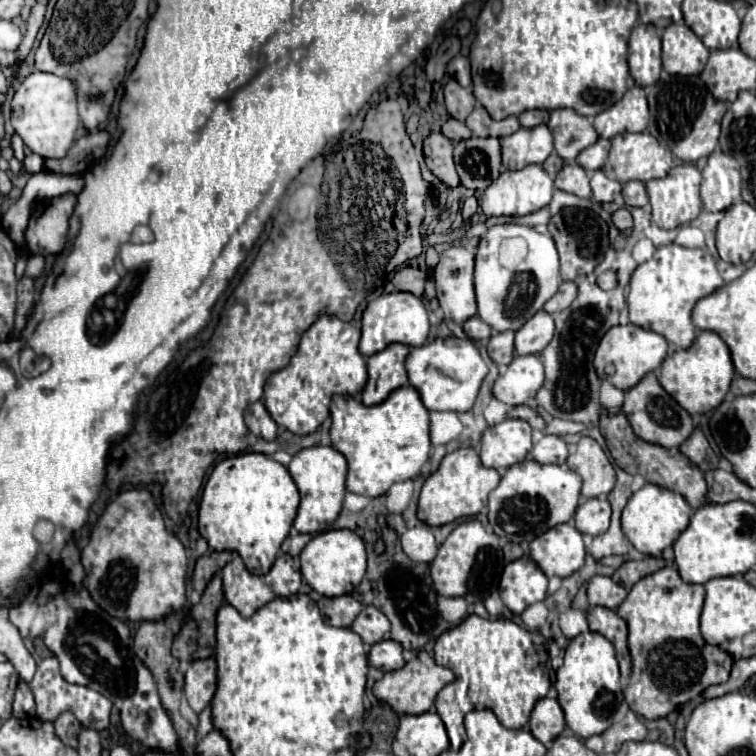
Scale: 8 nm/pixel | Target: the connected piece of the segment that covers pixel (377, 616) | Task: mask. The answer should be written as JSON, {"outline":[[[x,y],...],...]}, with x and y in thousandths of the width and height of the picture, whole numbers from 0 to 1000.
{"outline":[[[487,800],[468,819],[468,827],[463,832],[468,837],[474,837],[484,853],[495,853],[495,851],[511,845],[513,835],[516,835],[516,821],[511,819],[511,813],[503,806]]]}

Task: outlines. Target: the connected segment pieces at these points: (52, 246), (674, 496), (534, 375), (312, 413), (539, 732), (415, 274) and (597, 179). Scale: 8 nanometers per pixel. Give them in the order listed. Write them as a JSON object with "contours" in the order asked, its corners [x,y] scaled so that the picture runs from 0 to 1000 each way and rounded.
{"contours":[[[[93,255],[56,263],[48,269],[32,316],[40,335],[74,337],[85,329],[90,308],[90,287],[101,271],[101,261]]],[[[854,639],[828,665],[828,673],[823,676],[823,702],[831,710],[831,716],[839,721],[839,726],[844,726],[852,734],[873,737],[878,724],[889,721],[897,713],[897,708],[910,697],[913,681],[915,673],[899,652],[892,652],[873,642]]],[[[685,470],[672,483],[669,493],[653,504],[651,522],[659,530],[680,538],[706,525],[709,517],[717,512],[717,507],[720,507],[720,485],[712,470],[693,470],[693,472]]],[[[423,417],[421,425],[402,438],[399,451],[394,456],[392,470],[384,475],[378,488],[370,488],[360,493],[349,509],[349,536],[354,546],[362,552],[362,557],[381,570],[392,575],[407,575],[415,573],[426,557],[434,552],[434,538],[439,522],[471,522],[484,509],[484,480],[481,472],[474,467],[474,451],[476,451],[476,435],[466,433],[463,427],[450,425],[444,417]]],[[[725,922],[714,925],[701,943],[698,962],[701,962],[704,972],[725,988],[746,964],[746,943],[743,943],[738,927],[725,925]]],[[[532,353],[529,358],[524,358],[511,380],[511,385],[540,385],[548,388],[550,393],[558,393],[561,388],[561,374],[563,374],[566,361],[550,356],[550,353]]],[[[796,224],[783,229],[780,245],[783,245],[783,263],[791,266],[791,269],[804,269],[804,266],[812,263],[812,258],[817,253],[823,253],[823,245],[817,239],[812,239],[812,237],[804,237],[796,229]]]]}

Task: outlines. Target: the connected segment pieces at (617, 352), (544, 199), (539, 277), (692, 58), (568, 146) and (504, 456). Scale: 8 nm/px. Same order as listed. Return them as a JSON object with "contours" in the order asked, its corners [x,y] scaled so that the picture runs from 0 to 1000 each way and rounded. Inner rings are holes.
{"contours":[[[[836,427],[815,430],[815,433],[804,435],[802,443],[796,446],[796,451],[788,462],[788,470],[786,470],[786,485],[788,485],[788,493],[791,493],[794,501],[802,501],[812,512],[828,517],[828,515],[839,512],[854,493],[870,488],[873,480],[878,478],[881,467],[884,467],[884,454],[876,443],[870,443],[865,438],[857,438],[857,435],[849,435],[844,430],[836,430]],[[802,480],[812,480],[812,485],[815,485],[812,496],[799,493]]],[[[698,218],[688,226],[667,226],[638,258],[638,279],[643,287],[690,287],[722,274],[733,255],[733,239],[717,218]]],[[[656,298],[656,300],[648,300],[646,308],[635,316],[627,352],[632,419],[638,425],[643,425],[653,438],[688,435],[738,385],[741,374],[743,374],[743,369],[738,361],[738,332],[735,332],[733,316],[728,311],[709,308],[704,300],[693,300],[693,298]]],[[[884,33],[876,41],[876,86],[889,99],[923,99],[939,65],[907,33]]],[[[735,144],[728,149],[725,171],[733,179],[733,197],[754,216],[762,205],[791,187],[791,176],[783,168],[783,157],[759,149],[759,144]]],[[[667,554],[664,560],[646,565],[638,575],[635,607],[638,615],[661,620],[688,612],[704,594],[704,567],[690,554]]]]}

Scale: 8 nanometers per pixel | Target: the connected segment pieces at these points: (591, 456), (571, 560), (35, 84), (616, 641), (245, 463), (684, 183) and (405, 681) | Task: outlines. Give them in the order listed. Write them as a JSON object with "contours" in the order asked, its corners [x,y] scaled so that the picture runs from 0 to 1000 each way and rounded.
{"contours":[[[[770,578],[759,594],[759,599],[751,602],[751,618],[765,626],[770,631],[770,655],[775,660],[780,657],[791,657],[791,655],[804,655],[810,647],[812,647],[812,639],[815,639],[815,626],[812,626],[812,618],[807,612],[807,607],[802,604],[799,594],[780,578]]],[[[757,692],[733,694],[701,718],[701,739],[722,763],[751,763],[772,747],[770,705]]],[[[45,94],[26,110],[13,139],[16,139],[13,163],[42,202],[58,210],[85,208],[90,202],[93,192],[98,189],[98,176],[106,165],[95,107],[69,97]]],[[[780,803],[778,806],[778,829],[780,835],[796,837],[815,858],[815,872],[820,877],[823,896],[833,893],[833,864],[831,864],[831,827],[828,821],[810,806],[802,803]]],[[[320,599],[291,610],[272,636],[262,702],[283,729],[312,729],[333,761],[357,755],[394,673],[394,647],[381,620],[349,599]]],[[[915,216],[894,218],[878,237],[857,239],[854,253],[857,253],[857,261],[860,261],[865,295],[876,303],[892,303],[902,295],[910,295],[910,292],[921,290],[926,276],[929,276],[929,266],[926,266],[926,258],[923,258],[926,239],[929,239],[929,231],[926,231],[923,221],[915,218]]],[[[556,861],[532,885],[508,890],[508,896],[495,903],[492,917],[497,919],[497,925],[513,930],[529,946],[556,946],[574,933],[579,914],[598,901],[601,901],[601,890],[595,885],[577,880],[577,874],[563,861]]]]}

